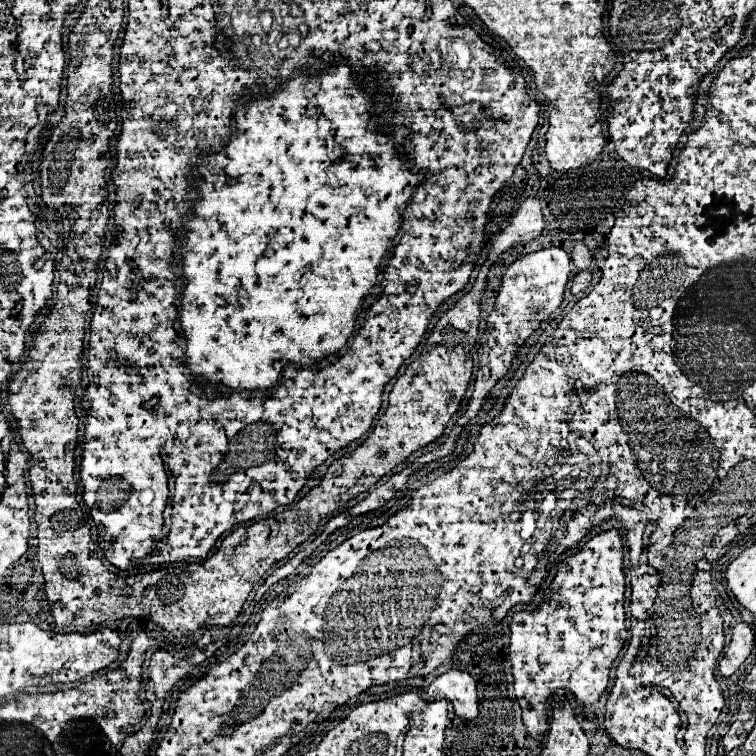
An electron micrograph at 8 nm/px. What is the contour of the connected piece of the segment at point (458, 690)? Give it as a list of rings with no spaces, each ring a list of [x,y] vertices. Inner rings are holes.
[[[451,668],[445,674],[437,676],[427,686],[427,694],[431,700],[449,700],[461,720],[473,720],[479,714],[475,680],[465,670]]]

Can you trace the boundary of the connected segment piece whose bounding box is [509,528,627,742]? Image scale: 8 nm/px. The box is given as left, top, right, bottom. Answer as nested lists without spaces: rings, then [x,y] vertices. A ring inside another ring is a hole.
[[[617,528],[605,530],[595,534],[587,544],[575,552],[573,556],[565,556],[557,564],[557,574],[543,594],[541,604],[535,610],[517,610],[511,618],[511,646],[509,646],[509,658],[513,664],[513,686],[515,696],[523,712],[523,722],[527,726],[527,732],[535,740],[543,740],[545,736],[545,724],[547,724],[547,698],[559,690],[571,690],[575,698],[581,704],[593,704],[599,700],[599,696],[605,692],[609,684],[609,672],[611,664],[625,646],[627,640],[627,628],[625,628],[625,608],[623,608],[623,594],[625,594],[625,550],[621,544],[621,534]]]

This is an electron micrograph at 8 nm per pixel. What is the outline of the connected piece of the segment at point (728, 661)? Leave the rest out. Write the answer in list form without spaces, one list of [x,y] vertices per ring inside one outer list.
[[[741,622],[733,628],[731,642],[719,660],[721,676],[731,676],[743,664],[743,660],[749,656],[751,648],[753,648],[753,642],[755,642],[755,632],[745,622]]]

